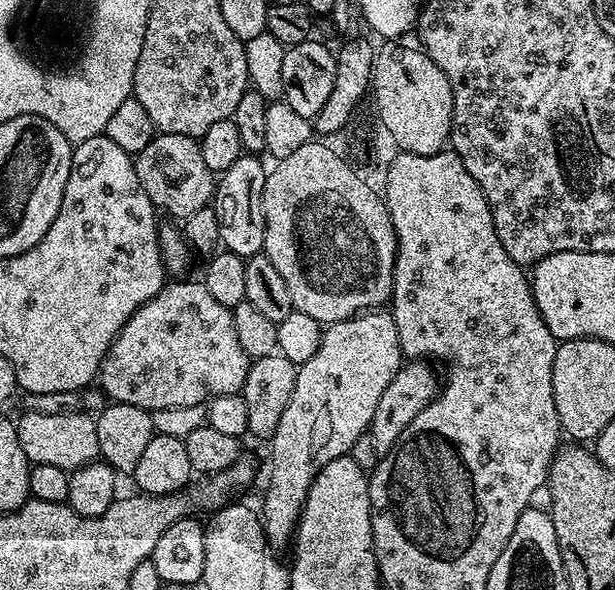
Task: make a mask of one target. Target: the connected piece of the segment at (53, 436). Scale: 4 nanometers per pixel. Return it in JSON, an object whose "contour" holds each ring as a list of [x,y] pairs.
{"contour":[[[78,410],[68,411],[65,415],[23,411],[20,416],[17,419],[17,437],[21,441],[21,449],[25,449],[28,464],[57,465],[57,469],[70,473],[100,458],[97,425],[90,414]]]}

